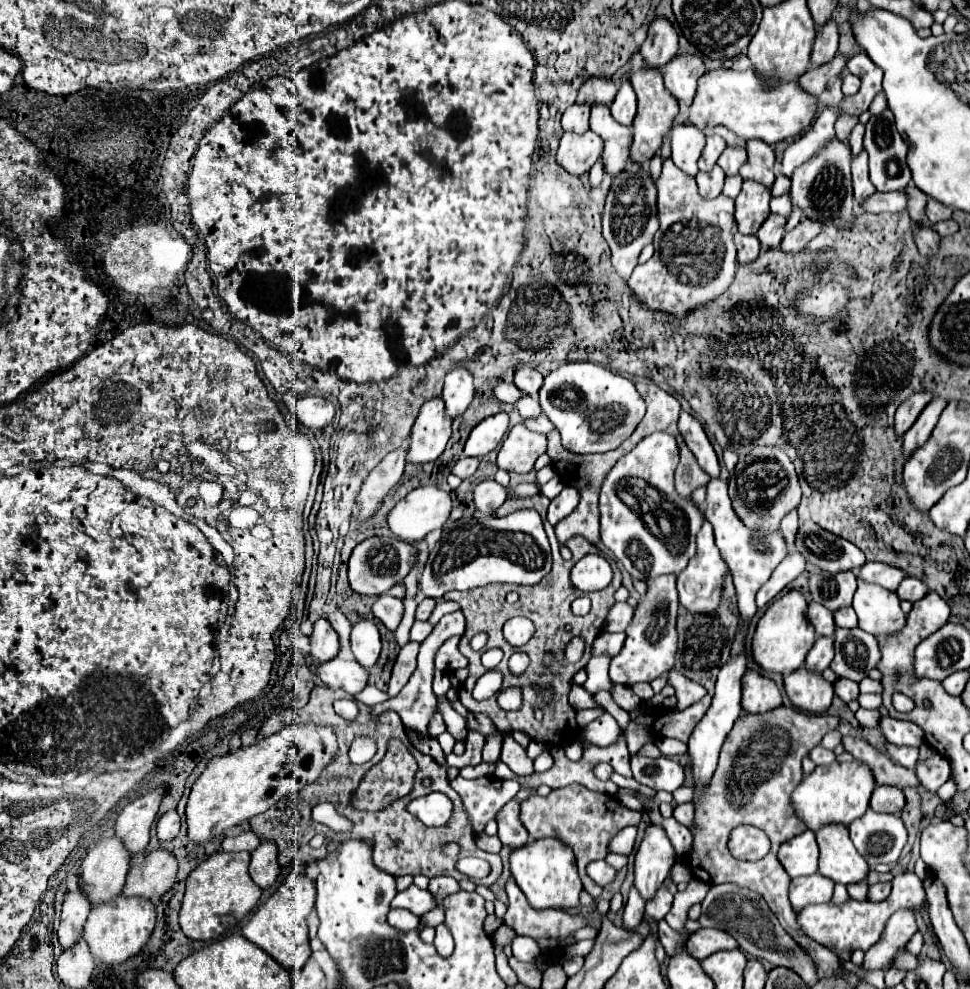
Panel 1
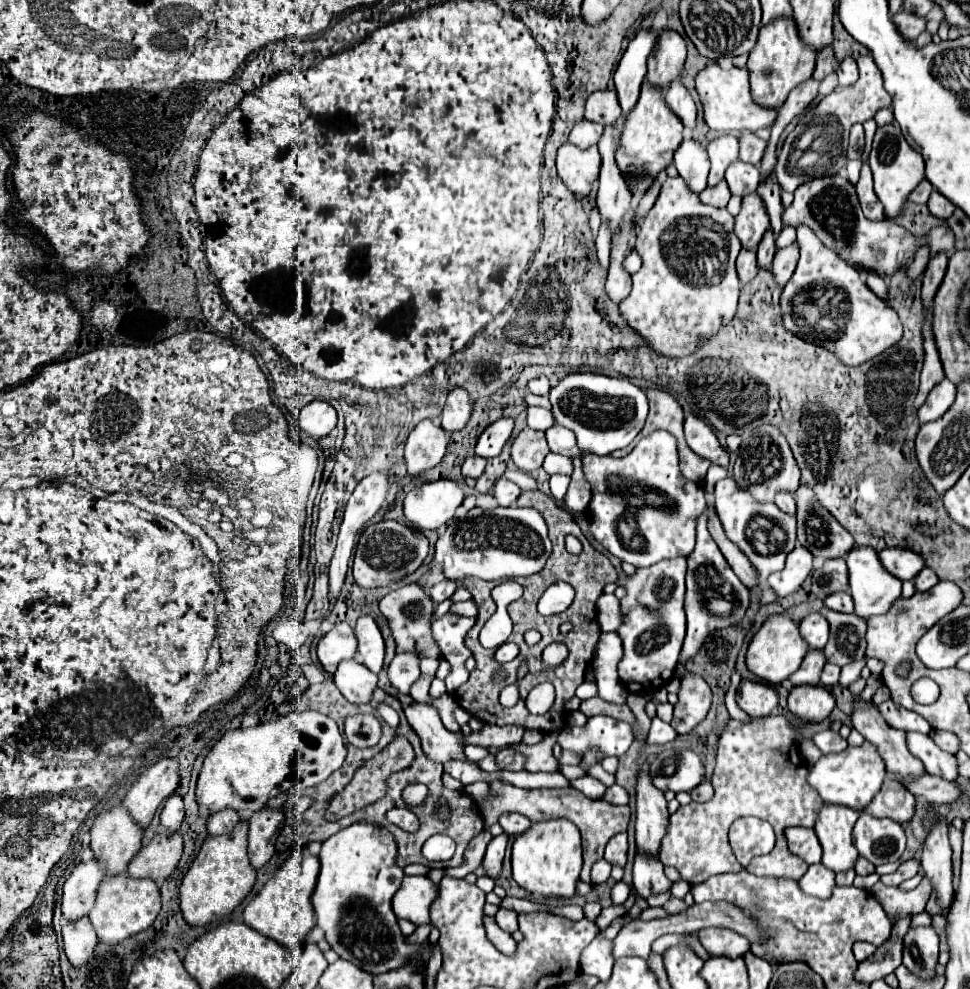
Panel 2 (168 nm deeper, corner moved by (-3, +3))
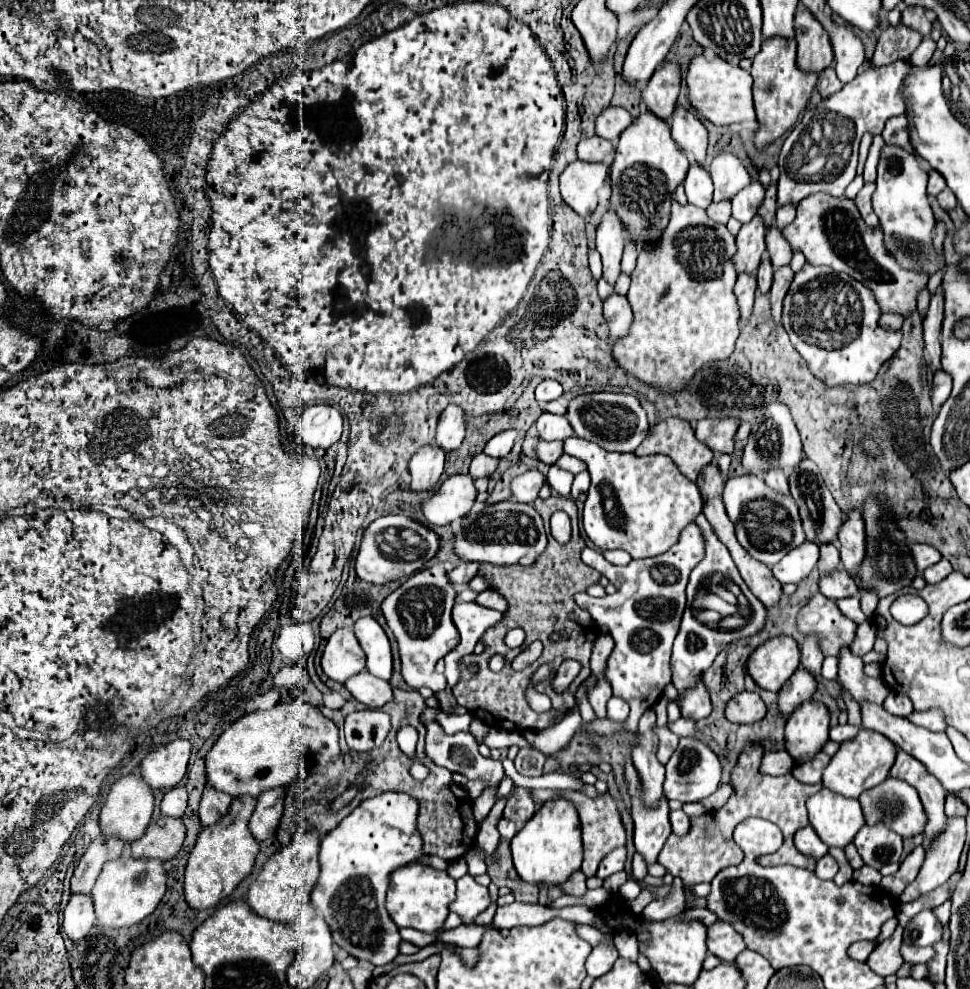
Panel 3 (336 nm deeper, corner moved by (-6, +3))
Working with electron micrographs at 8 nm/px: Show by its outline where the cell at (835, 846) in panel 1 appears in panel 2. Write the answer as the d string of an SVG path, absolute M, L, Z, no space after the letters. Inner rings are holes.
M826 806L818 812L814 832L822 844L822 864L834 872L854 868L858 852L852 844L852 828L858 820L858 810L846 810L846 806Z

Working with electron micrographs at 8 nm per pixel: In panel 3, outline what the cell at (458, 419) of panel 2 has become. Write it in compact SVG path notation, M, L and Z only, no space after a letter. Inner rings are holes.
M449 404L443 414L439 416L439 424L437 424L437 444L445 450L457 450L463 436L465 436L465 412L463 408L459 408L457 404Z

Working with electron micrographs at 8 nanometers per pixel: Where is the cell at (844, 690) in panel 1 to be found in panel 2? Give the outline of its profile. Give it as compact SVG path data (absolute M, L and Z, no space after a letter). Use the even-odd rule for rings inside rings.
M862 658L862 662L850 662L850 666L844 666L842 674L840 674L840 684L850 686L854 680L858 680L860 670L864 668L864 664L866 664L866 658Z

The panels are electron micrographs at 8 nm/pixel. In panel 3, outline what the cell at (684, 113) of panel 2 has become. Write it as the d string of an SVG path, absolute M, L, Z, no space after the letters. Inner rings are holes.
M675 106L671 122L671 134L677 140L679 148L695 162L701 162L705 166L705 154L707 154L707 130L701 124L699 116L693 110L685 110L683 106Z

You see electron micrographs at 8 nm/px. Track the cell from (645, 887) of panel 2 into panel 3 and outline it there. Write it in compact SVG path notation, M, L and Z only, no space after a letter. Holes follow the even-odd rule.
M631 758L627 760L627 766L625 766L625 778L627 778L627 788L633 796L631 814L633 814L633 822L635 822L635 848L647 864L655 864L667 836L671 834L667 800L661 802L661 806L657 810L643 808L643 804L639 800L641 784L639 784L637 772L633 770Z

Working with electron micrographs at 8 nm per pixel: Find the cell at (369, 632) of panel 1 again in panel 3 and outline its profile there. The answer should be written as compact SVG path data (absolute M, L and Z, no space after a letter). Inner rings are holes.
M371 616L361 618L353 626L353 630L361 648L367 654L367 670L381 680L389 680L393 670L393 656L385 630Z

